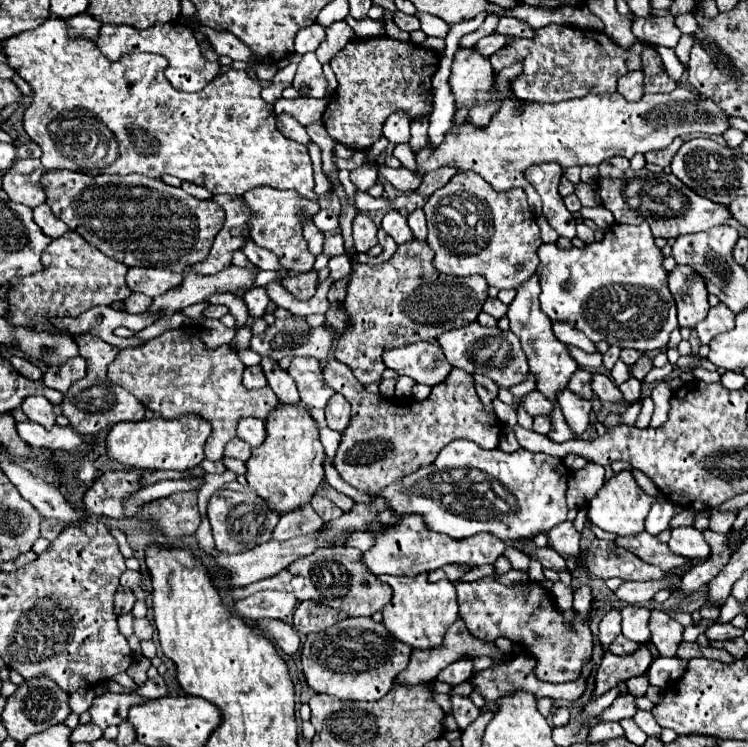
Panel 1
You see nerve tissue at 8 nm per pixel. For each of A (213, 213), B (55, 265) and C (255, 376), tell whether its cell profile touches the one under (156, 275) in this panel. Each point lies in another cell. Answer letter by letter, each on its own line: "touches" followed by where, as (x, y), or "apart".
A: touches (156, 268)
B: touches (125, 283)
C: apart

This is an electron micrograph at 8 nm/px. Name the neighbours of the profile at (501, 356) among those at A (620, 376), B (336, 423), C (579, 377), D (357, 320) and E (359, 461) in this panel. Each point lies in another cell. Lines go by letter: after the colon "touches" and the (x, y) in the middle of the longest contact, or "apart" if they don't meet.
A: apart
B: apart
C: apart
D: touches (454, 329)
E: touches (463, 370)

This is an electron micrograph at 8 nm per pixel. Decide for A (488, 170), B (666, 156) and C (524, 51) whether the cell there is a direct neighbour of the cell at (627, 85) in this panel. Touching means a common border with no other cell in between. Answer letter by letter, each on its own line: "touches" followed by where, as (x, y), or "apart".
A: touches (629, 100)
B: apart
C: touches (624, 74)

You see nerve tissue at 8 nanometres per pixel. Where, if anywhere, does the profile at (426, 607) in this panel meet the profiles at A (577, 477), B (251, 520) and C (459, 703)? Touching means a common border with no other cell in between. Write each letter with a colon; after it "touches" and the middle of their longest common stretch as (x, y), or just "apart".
A: apart
B: apart
C: apart

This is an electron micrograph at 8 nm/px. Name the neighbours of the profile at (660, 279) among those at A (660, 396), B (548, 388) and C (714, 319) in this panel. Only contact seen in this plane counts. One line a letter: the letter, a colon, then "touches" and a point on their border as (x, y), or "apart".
A: apart
B: touches (539, 299)
C: apart

